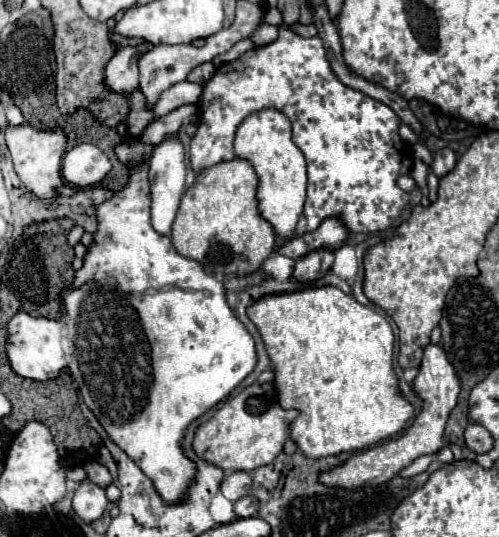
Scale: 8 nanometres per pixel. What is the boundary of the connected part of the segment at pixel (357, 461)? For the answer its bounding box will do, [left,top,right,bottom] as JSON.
[318,344,460,488]

